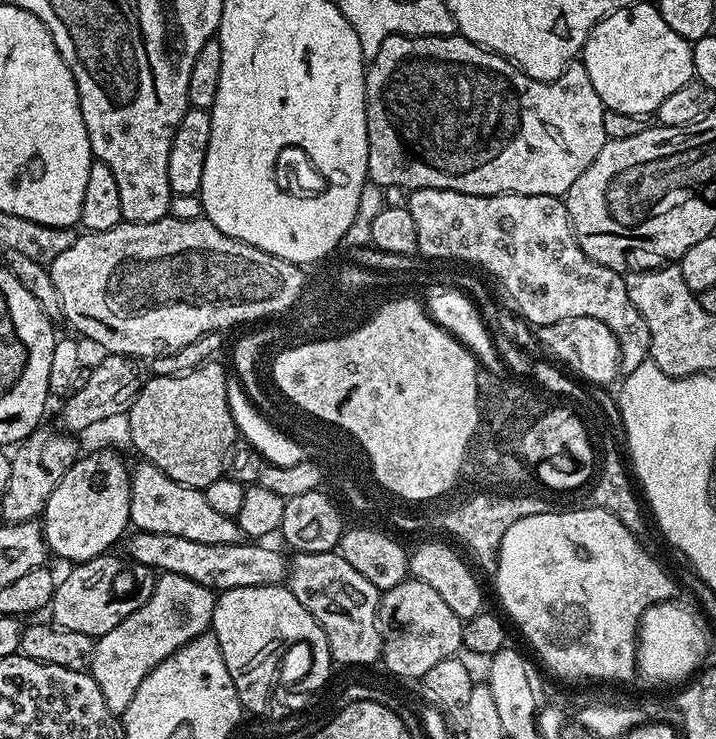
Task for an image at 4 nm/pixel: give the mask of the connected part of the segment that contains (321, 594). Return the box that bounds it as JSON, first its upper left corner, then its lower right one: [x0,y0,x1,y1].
[286,551,382,664]

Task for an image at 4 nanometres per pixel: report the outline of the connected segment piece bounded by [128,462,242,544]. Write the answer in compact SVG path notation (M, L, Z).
M140 462L130 472L132 493L130 494L131 527L141 532L154 534L174 534L178 538L190 538L190 542L206 542L207 544L238 544L242 533L235 519L226 514L218 514L206 502L203 491L198 488L187 488L162 474L158 466Z

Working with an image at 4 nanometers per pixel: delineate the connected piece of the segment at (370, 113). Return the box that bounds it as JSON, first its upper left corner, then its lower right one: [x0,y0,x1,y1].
[364,35,608,197]

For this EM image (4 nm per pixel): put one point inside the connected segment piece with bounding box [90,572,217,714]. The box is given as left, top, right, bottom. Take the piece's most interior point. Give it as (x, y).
(178, 610)

